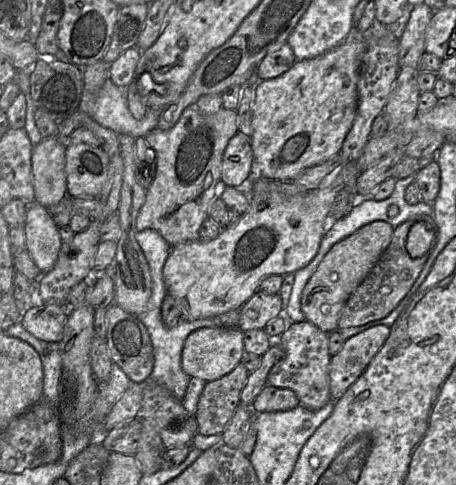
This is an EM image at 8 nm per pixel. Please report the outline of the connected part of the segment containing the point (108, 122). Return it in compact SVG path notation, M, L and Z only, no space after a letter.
M107 78L92 106L92 118L116 134L126 134L137 139L145 138L157 127L162 110L151 111L148 108L145 117L136 120L128 107L127 87L117 86Z

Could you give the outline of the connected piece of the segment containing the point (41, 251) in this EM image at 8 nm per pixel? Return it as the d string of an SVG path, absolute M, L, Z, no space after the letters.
M38 202L28 204L26 221L26 249L42 274L49 272L61 248L62 240L50 210Z

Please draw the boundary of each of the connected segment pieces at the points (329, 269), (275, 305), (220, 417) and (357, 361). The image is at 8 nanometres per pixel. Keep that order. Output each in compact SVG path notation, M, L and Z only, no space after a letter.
M374 221L330 249L302 291L300 304L305 321L326 333L337 331L338 321L348 298L386 251L392 240L393 231L394 228L387 222Z
M257 290L240 308L238 329L243 332L263 329L269 322L283 313L279 294L268 294Z
M240 362L227 375L206 383L194 414L198 434L210 436L224 431L240 404L248 374Z
M379 325L347 339L329 365L330 394L336 401L365 372L390 335L390 327Z

